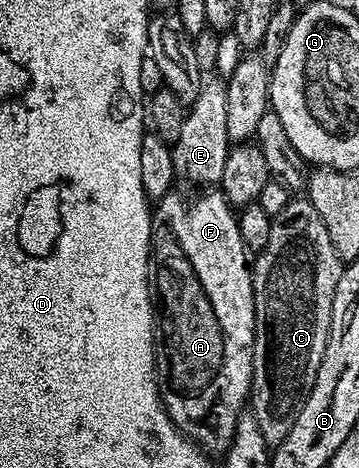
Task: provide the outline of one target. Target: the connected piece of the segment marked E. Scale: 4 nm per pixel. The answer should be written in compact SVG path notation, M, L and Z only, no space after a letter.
M216 74L203 75L198 98L190 105L185 122L171 147L174 171L181 179L183 177L203 186L212 186L221 181L227 152L232 145L228 137L226 100L225 81Z

